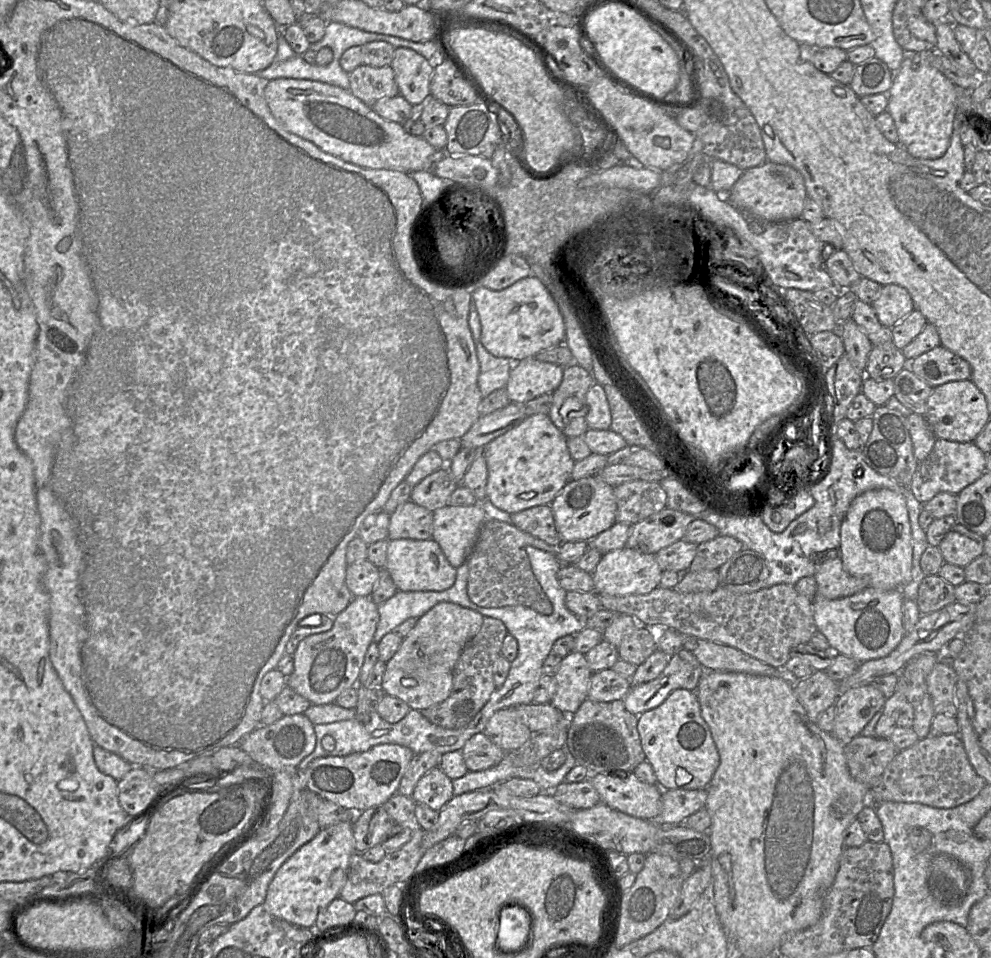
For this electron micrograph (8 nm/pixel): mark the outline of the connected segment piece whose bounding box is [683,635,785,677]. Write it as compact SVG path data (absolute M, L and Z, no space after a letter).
M683 635L683 648L690 651L706 671L741 672L756 676L780 676L782 668L775 668L731 646L700 639L691 635Z

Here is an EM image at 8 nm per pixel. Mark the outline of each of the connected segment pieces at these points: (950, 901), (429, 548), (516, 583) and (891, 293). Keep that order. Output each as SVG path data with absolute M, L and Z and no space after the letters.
M938 854L930 862L927 886L930 896L940 904L955 905L967 894L970 872L957 858Z
M434 539L389 540L384 567L400 591L444 591L453 586L457 570Z
M487 518L466 560L469 568L467 584L469 599L476 605L487 608L528 604L539 614L550 615L553 607L534 574L526 552L527 546L533 546L550 553L557 552L557 547L518 529L512 523Z
M896 284L882 286L870 305L879 322L887 328L892 328L915 309L909 292Z

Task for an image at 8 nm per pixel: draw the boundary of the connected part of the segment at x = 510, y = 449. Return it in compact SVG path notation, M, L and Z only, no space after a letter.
M538 413L525 417L518 425L489 442L483 450L488 478L486 499L509 514L538 505L551 504L555 496L571 480L576 461L571 457L567 437L555 426L548 414Z

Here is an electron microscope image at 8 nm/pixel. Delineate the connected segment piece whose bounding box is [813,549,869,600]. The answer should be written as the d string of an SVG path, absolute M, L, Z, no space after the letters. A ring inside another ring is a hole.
M840 549L839 555L834 559L816 562L813 577L817 583L817 595L830 600L851 596L869 587L869 581L867 578L853 576L844 569L840 556Z

